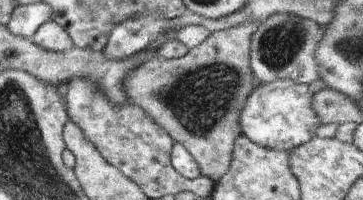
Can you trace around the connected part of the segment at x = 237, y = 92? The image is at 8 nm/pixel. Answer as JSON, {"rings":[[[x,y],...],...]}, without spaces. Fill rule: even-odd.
{"rings":[[[246,20],[244,23],[216,30],[195,48],[179,58],[163,58],[156,56],[132,70],[124,80],[127,99],[140,106],[149,118],[167,131],[174,142],[181,143],[196,161],[200,177],[207,177],[214,183],[227,171],[231,162],[235,139],[241,134],[239,115],[245,99],[251,94],[252,88],[261,83],[253,76],[249,61],[251,54],[251,37],[258,22]]]}

